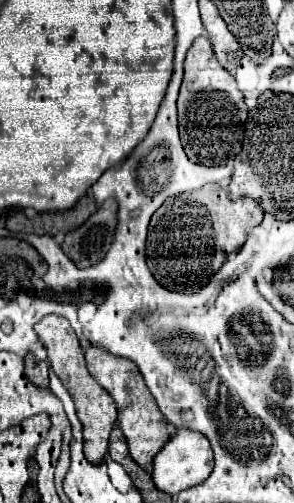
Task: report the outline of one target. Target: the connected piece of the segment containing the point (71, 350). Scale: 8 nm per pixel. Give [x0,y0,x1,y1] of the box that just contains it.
[35,315,117,463]

